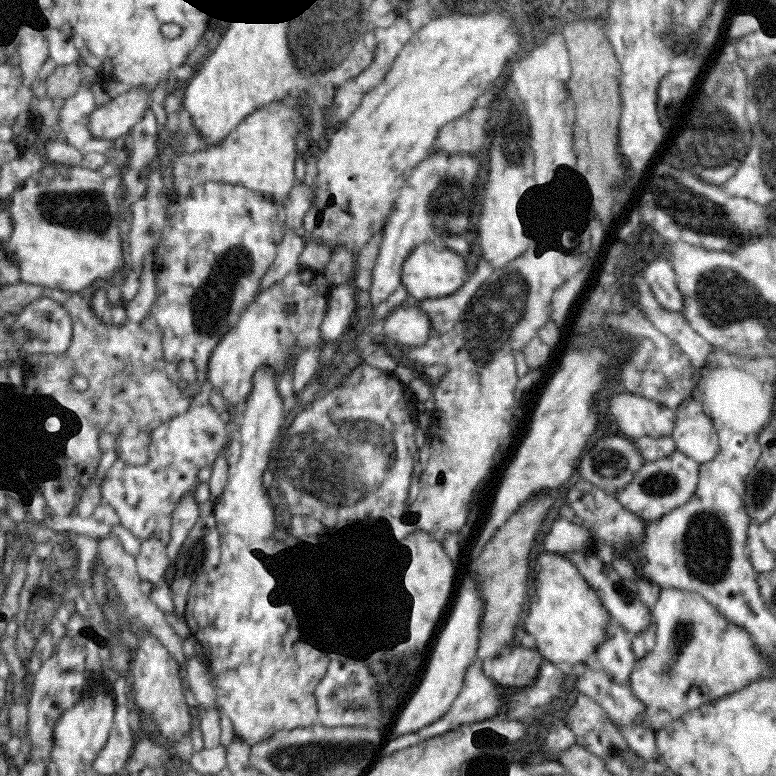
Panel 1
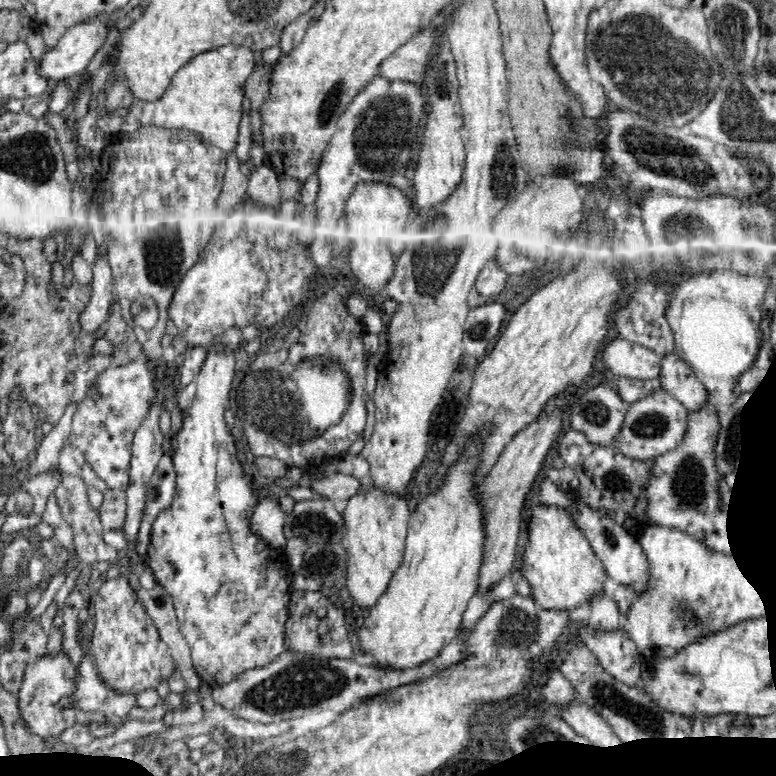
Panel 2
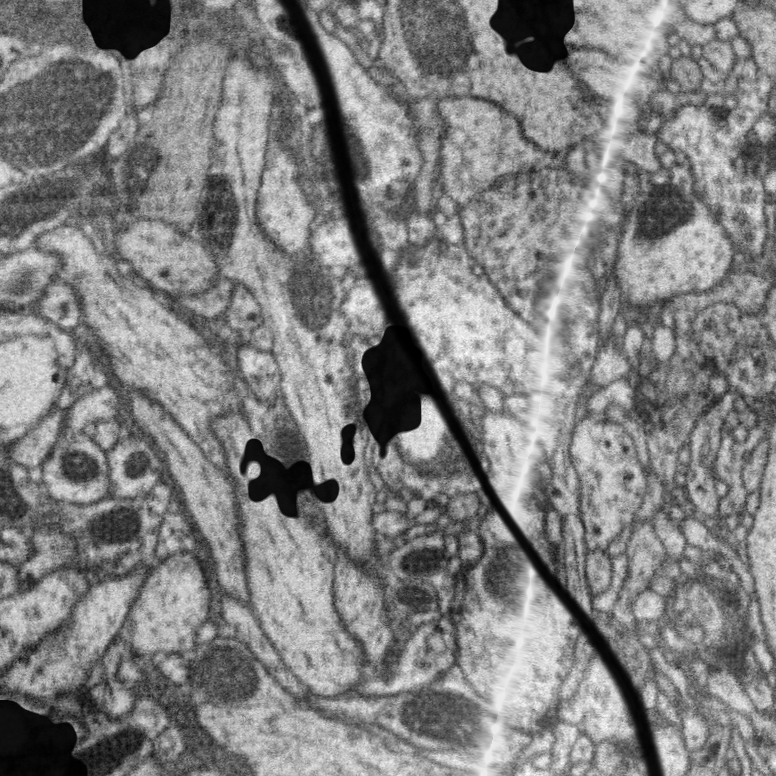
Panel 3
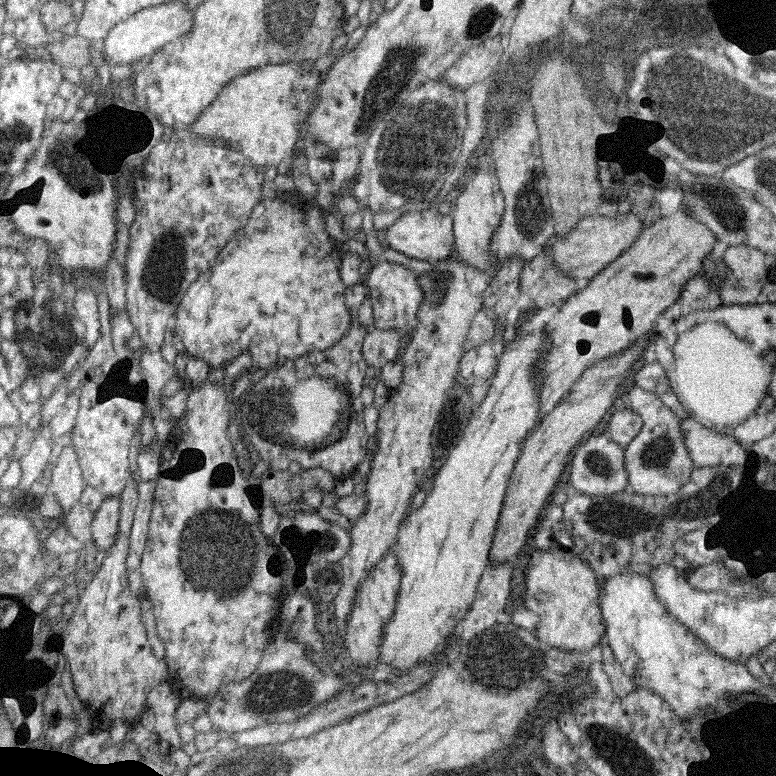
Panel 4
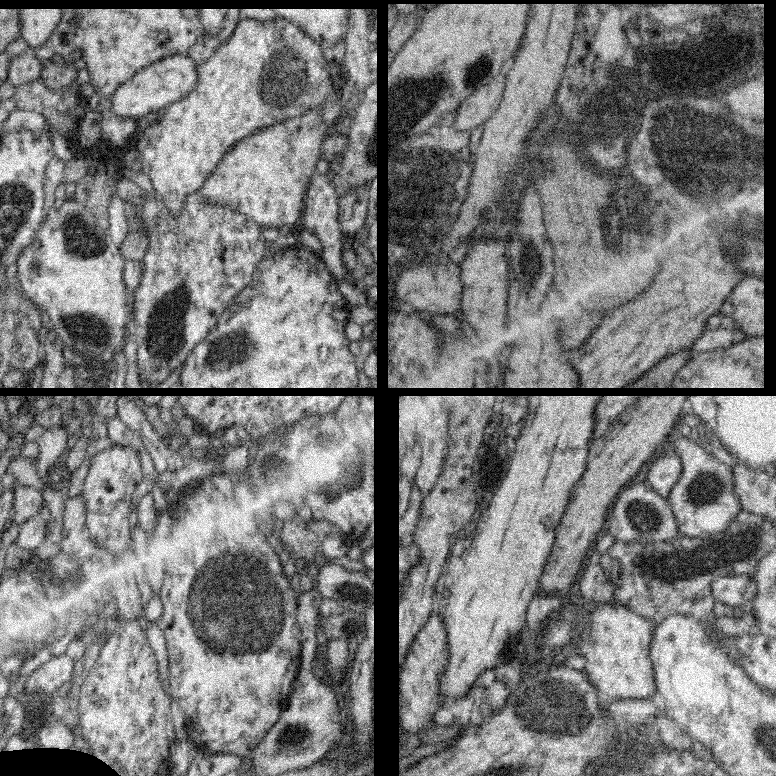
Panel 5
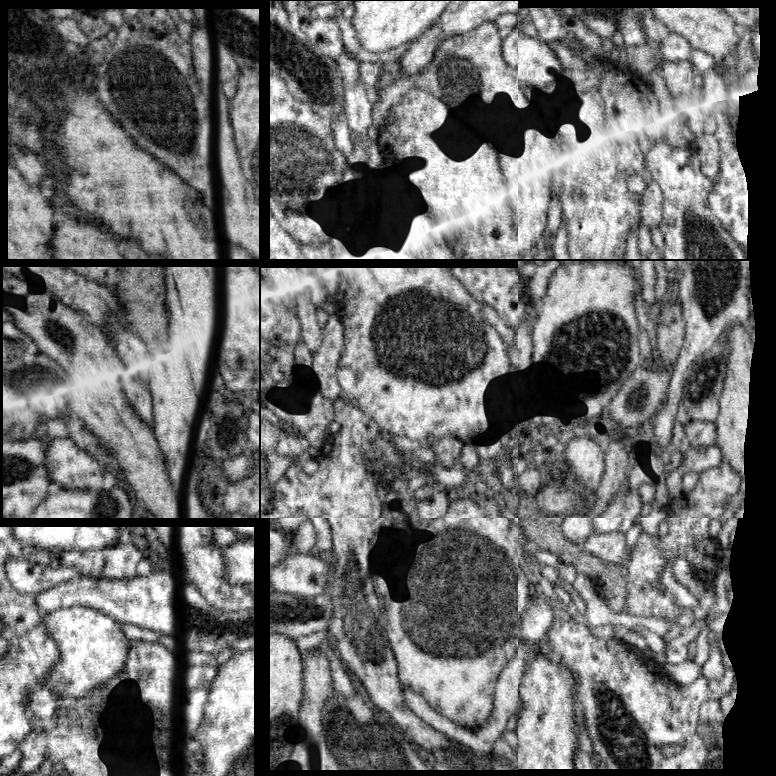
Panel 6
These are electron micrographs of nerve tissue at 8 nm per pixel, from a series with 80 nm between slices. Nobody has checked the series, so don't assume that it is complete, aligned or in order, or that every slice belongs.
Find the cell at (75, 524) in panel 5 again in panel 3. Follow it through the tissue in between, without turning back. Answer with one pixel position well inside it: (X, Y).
(644, 553)

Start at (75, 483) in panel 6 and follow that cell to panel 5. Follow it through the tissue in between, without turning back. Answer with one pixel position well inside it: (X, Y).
(666, 472)

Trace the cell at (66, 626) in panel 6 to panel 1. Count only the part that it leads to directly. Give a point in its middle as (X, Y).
(569, 620)

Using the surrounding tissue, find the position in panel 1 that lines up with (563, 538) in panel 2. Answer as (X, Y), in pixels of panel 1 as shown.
(577, 594)

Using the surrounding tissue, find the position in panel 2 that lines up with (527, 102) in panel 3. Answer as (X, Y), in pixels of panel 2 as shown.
(169, 58)

